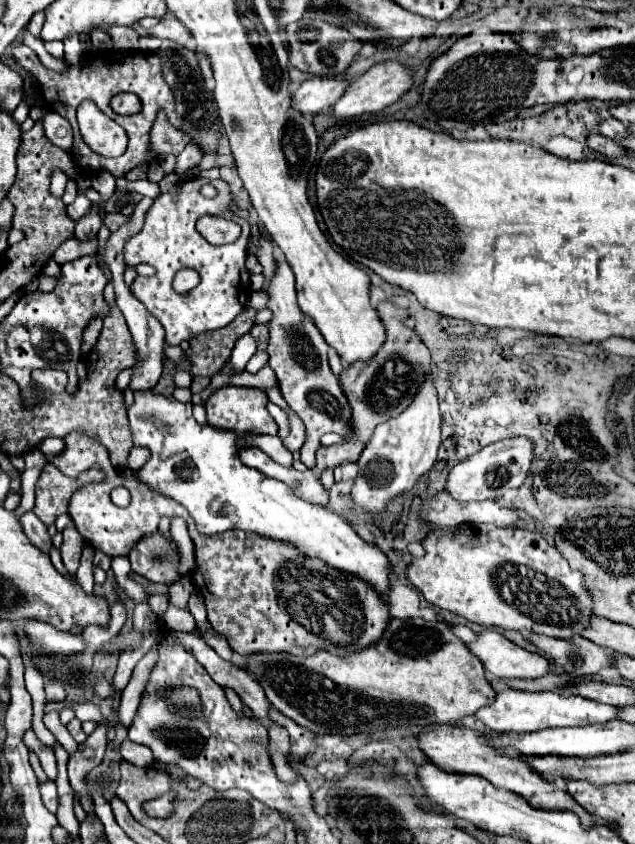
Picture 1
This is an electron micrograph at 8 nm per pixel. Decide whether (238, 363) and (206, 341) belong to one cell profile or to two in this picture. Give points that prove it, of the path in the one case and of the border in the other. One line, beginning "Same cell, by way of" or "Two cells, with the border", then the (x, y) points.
Two cells, with the border (229, 359), (231, 357), (235, 344), (245, 334), (250, 333)

